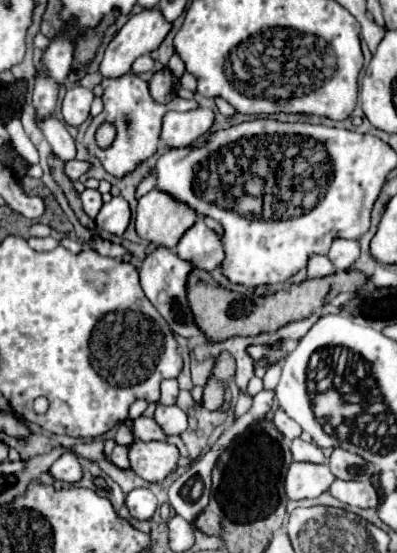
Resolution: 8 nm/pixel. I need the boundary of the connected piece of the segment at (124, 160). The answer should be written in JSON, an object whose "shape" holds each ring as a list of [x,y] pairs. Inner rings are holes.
{"shape":[[[129,73],[125,77],[119,79],[103,79],[101,81],[103,87],[103,111],[91,119],[89,129],[85,131],[85,147],[87,151],[97,157],[101,161],[101,165],[105,167],[107,173],[115,175],[115,177],[123,177],[125,173],[133,171],[137,163],[145,161],[147,157],[151,157],[157,151],[159,145],[159,129],[161,129],[161,121],[163,115],[167,111],[189,111],[195,109],[197,103],[195,101],[187,101],[181,97],[173,97],[169,103],[157,103],[153,101],[151,93],[149,93],[149,85],[147,81],[143,81],[141,77],[137,77],[135,73]],[[103,121],[111,121],[117,127],[117,137],[115,143],[109,149],[99,149],[95,145],[95,129],[103,123]]]}

